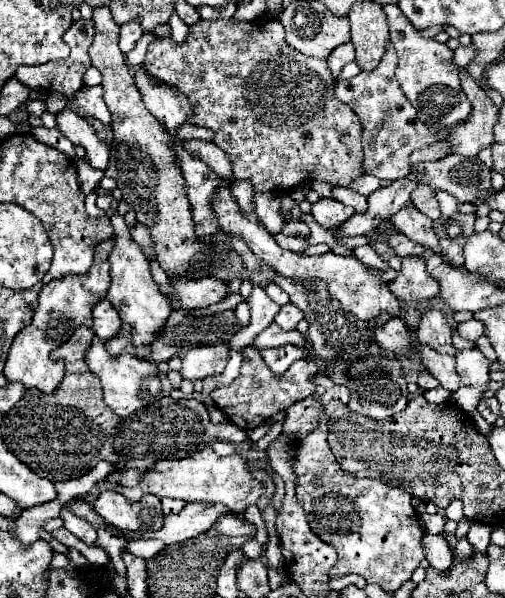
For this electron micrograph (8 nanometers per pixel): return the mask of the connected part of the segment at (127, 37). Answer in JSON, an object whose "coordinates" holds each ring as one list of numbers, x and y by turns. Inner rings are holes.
{"coordinates":[[129,20,127,24,121,26,121,36,119,36,119,48,123,54,127,54,129,50,133,50,135,42,141,38,143,28,141,28,141,20]]}

